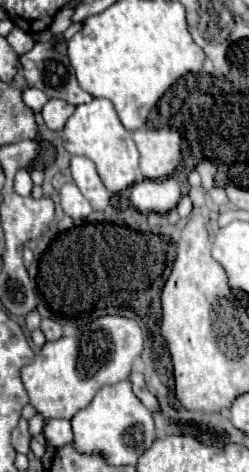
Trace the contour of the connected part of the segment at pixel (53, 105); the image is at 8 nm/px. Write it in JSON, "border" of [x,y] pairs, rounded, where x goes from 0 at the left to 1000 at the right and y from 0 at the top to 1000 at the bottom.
{"border":[[[193,212],[185,225],[169,229],[169,246],[177,246],[177,258],[201,275],[249,275],[273,246],[289,246],[297,237],[297,225],[257,216],[257,212]]]}

